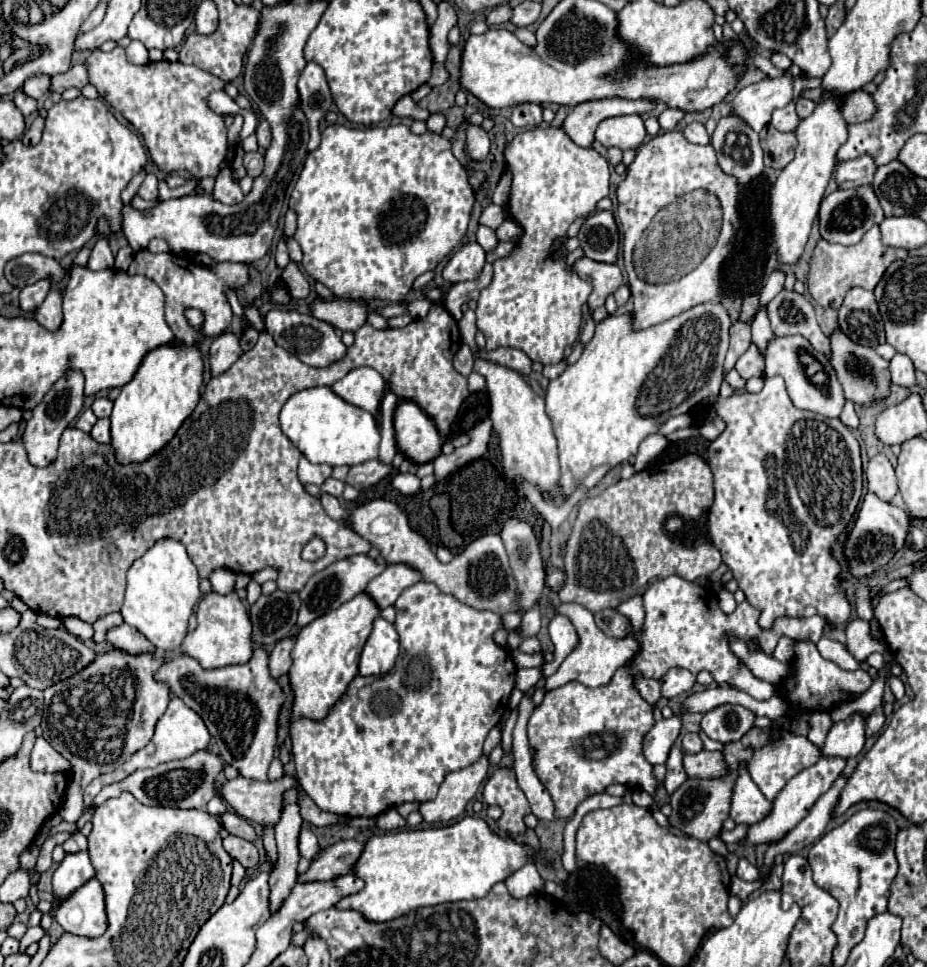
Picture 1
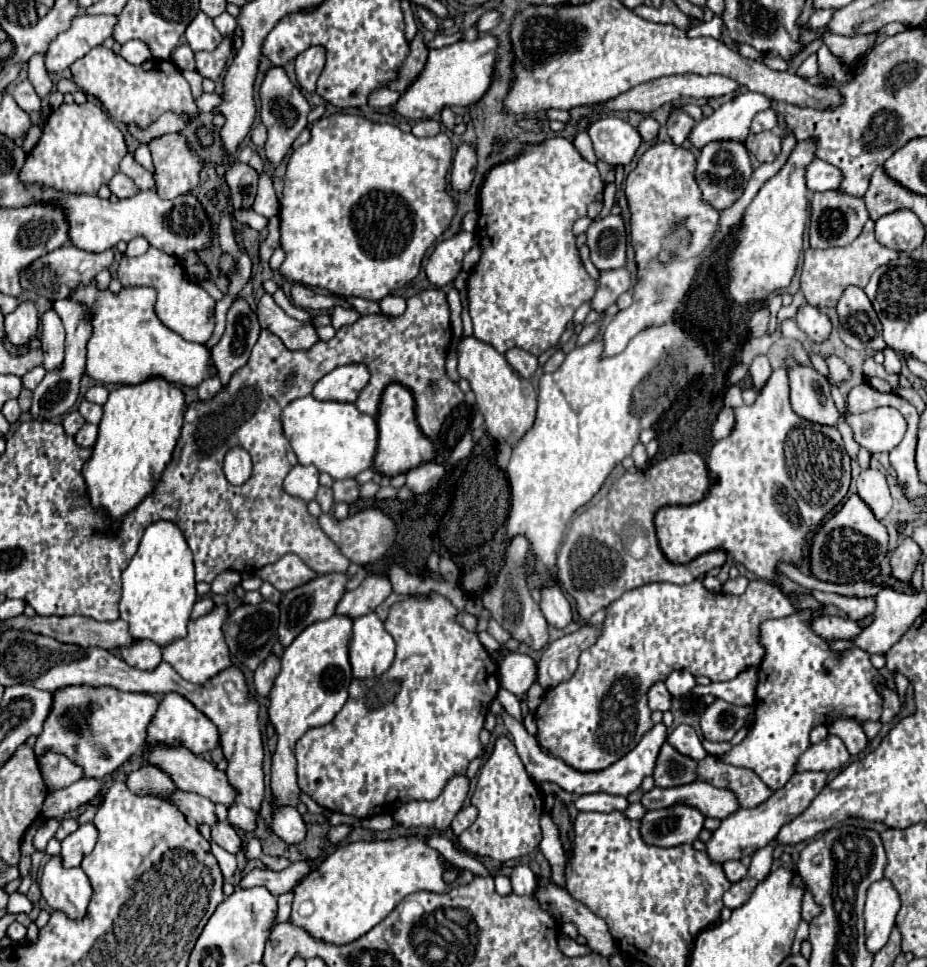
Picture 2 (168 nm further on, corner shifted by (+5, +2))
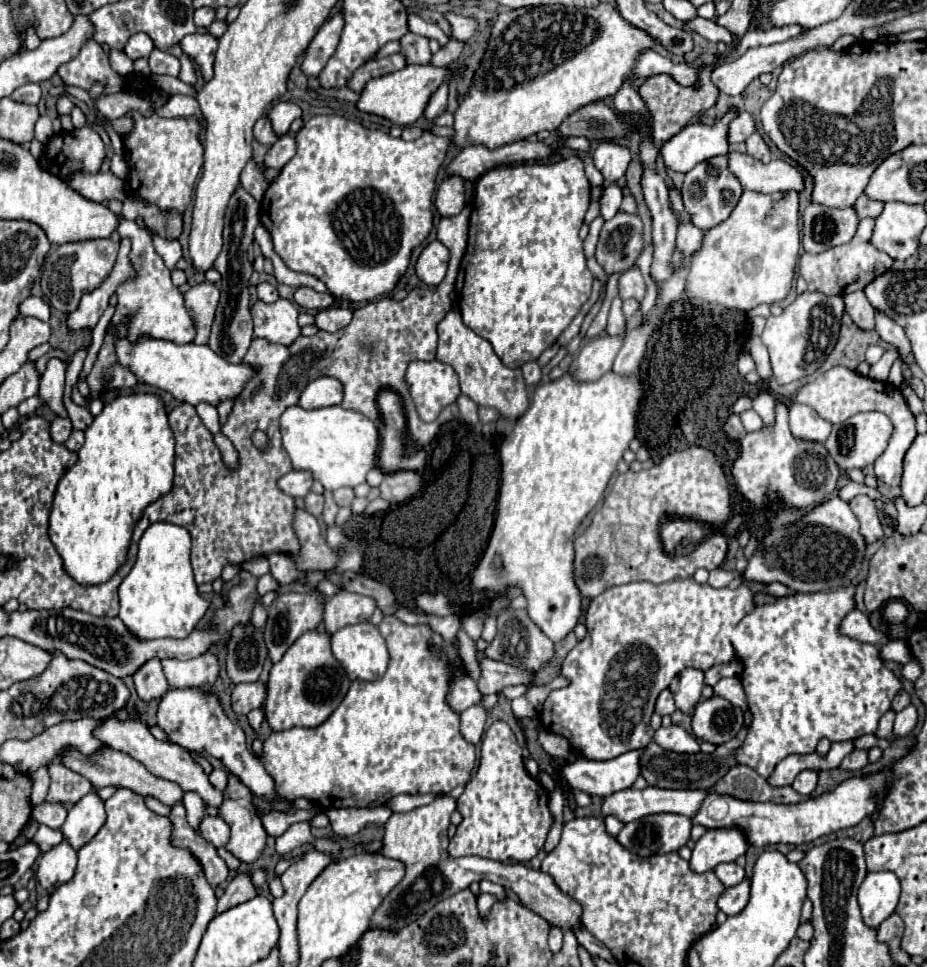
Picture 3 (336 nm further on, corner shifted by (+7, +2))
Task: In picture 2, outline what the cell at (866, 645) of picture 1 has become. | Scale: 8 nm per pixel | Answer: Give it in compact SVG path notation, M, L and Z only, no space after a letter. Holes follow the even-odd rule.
M810 590L810 594L820 602L820 604L834 604L838 608L842 608L848 618L852 620L860 620L866 614L872 614L876 608L874 598L846 598L840 594L826 594L826 592L818 592L818 590Z

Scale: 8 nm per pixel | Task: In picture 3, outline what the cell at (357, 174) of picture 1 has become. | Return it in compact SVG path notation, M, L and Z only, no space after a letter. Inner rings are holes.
M326 114L326 116L314 116L310 118L300 132L296 134L296 142L298 142L298 150L294 154L294 158L284 166L284 170L280 170L278 178L268 186L264 200L262 200L262 210L260 210L260 222L268 228L272 242L274 242L274 250L280 254L280 258L284 260L284 264L294 270L294 272L304 272L304 274L312 274L316 278L320 278L326 286L328 292L336 298L346 298L352 302L370 302L376 300L378 296L392 292L394 286L398 284L398 280L404 276L408 264L410 264L410 256L412 250L422 244L430 230L432 230L432 222L434 222L434 214L432 214L432 204L434 204L434 192L436 192L436 176L440 172L440 166L446 158L446 150L450 146L450 138L442 138L432 134L430 130L424 130L424 134L418 140L406 142L402 138L394 138L382 130L368 130L358 122L346 120L344 116L336 116L336 114Z

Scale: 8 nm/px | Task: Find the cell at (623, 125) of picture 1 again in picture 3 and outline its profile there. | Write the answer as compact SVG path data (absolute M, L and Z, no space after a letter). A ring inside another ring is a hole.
M600 142L598 148L592 154L596 168L602 172L606 184L612 184L616 180L620 180L632 160L630 150L624 144L616 144L616 142Z

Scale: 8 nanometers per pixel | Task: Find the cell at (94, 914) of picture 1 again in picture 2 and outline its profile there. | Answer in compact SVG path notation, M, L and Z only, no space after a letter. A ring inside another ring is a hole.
M52 856L48 860L48 864L44 866L42 878L40 878L40 890L42 890L42 896L46 898L46 902L50 904L52 910L62 910L74 920L80 920L86 916L86 906L88 906L90 896L92 896L90 880L80 868L66 868L62 864L62 856Z

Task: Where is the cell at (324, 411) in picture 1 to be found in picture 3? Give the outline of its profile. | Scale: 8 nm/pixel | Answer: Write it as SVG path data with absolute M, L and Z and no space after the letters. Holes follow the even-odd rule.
M290 406L280 416L280 430L284 448L292 460L294 470L310 470L314 480L322 482L326 490L342 486L358 486L366 482L366 474L376 466L378 452L378 426L360 412L342 406L328 406L304 410Z

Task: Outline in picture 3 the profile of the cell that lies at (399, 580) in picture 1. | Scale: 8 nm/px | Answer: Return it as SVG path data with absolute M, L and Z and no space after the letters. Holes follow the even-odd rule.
M342 590L336 596L326 600L326 608L324 608L326 630L334 634L348 624L364 622L372 616L374 610L376 610L376 600L374 598Z

